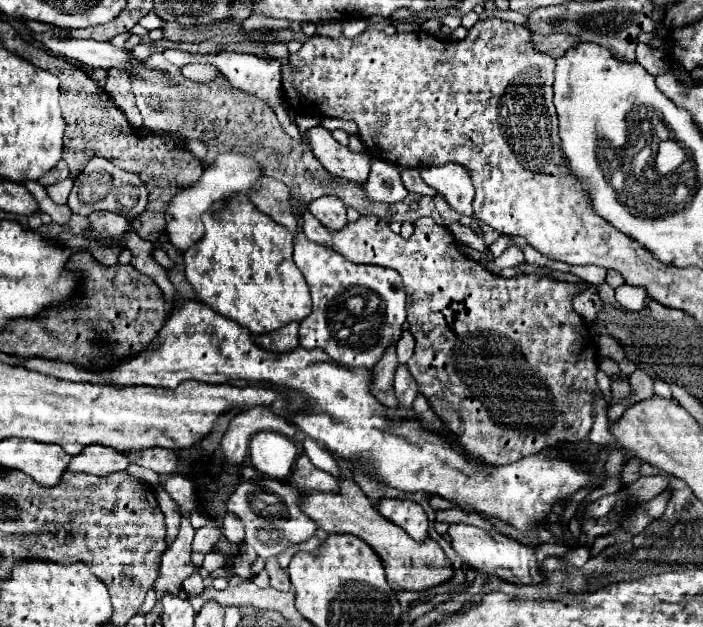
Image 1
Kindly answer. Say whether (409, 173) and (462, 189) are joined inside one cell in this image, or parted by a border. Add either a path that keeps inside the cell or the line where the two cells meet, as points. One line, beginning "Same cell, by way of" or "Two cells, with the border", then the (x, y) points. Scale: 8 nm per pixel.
Two cells, with the border (420, 170), (420, 176), (424, 179), (424, 182), (426, 182), (428, 186), (435, 188), (437, 193)

